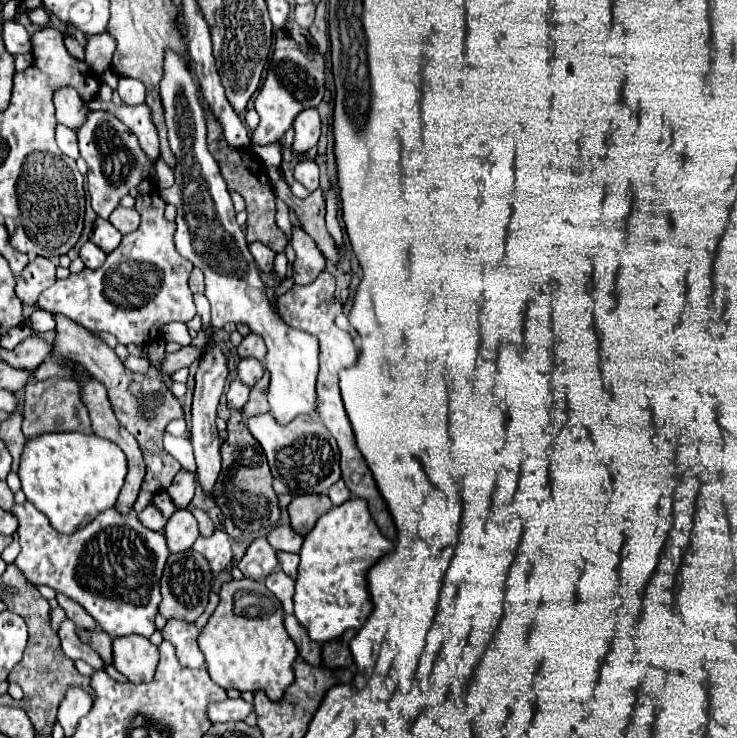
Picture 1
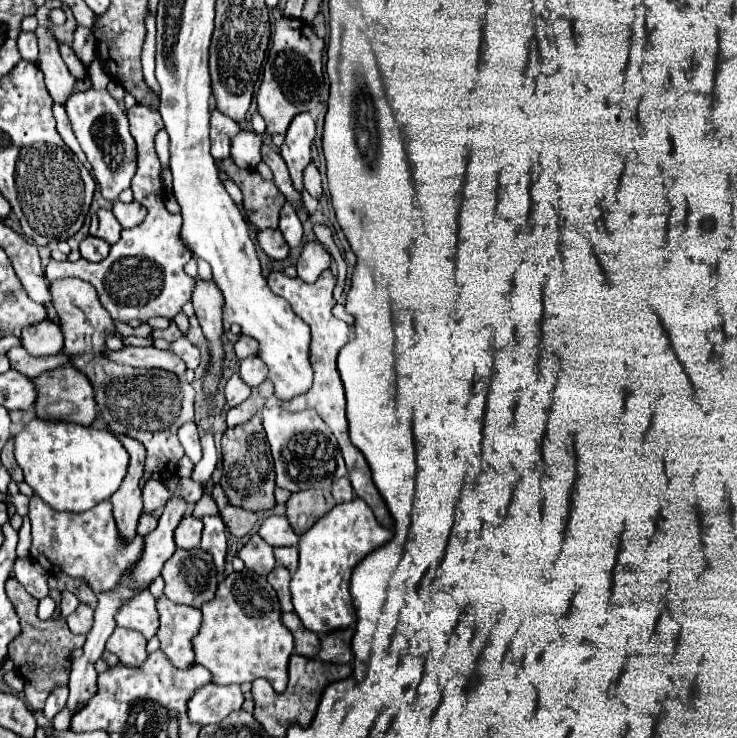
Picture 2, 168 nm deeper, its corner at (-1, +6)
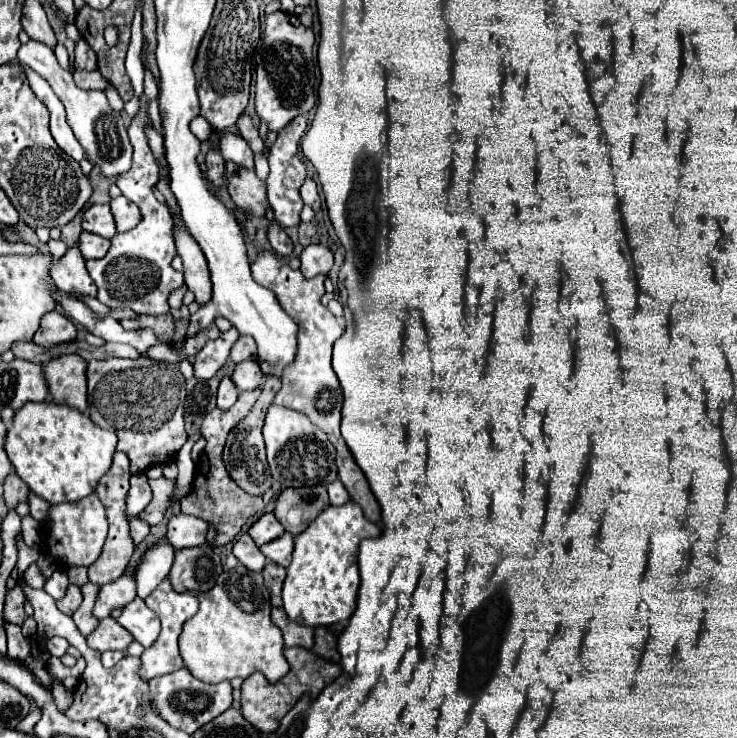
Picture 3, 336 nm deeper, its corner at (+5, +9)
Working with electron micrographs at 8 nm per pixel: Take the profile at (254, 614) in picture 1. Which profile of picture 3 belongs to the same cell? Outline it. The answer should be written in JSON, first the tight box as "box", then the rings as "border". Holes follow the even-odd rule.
{"box":[179,565,289,683],"border":[[[243,565],[225,571],[217,579],[213,589],[199,595],[199,611],[183,625],[183,633],[179,637],[179,649],[185,667],[191,671],[191,675],[195,675],[205,683],[219,683],[225,679],[229,681],[233,677],[245,679],[255,671],[261,671],[271,683],[279,681],[283,675],[289,673],[289,663],[283,655],[283,635],[277,629],[277,625],[273,625],[269,615],[271,615],[271,603],[269,603],[269,591],[263,585],[263,575],[249,571]]]}

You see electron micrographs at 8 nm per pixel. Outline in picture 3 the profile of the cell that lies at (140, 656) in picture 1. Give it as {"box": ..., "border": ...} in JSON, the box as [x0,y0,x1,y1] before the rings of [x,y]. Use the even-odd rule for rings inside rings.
{"box":[87,617,133,653],"border":[[[113,617],[101,619],[97,629],[87,637],[87,645],[99,653],[103,653],[107,649],[125,651],[131,641],[133,641],[133,637]]]}

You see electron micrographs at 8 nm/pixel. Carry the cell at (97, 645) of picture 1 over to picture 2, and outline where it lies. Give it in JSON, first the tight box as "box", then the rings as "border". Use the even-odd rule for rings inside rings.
{"box":[67,604,93,634],"border":[[[79,604],[79,608],[67,618],[69,630],[73,634],[89,634],[93,622],[93,608],[87,604]]]}

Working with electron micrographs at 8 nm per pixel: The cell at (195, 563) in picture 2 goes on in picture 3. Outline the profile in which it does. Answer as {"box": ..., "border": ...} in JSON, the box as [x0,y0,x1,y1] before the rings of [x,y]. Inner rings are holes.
{"box":[169,545,223,593],"border":[[[203,545],[193,549],[181,549],[175,553],[175,561],[169,571],[169,581],[179,593],[205,593],[215,585],[221,573],[223,567],[219,555],[211,547]]]}

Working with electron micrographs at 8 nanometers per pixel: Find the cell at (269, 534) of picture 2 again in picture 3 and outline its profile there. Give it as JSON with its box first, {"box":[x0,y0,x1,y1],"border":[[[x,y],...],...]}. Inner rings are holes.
{"box":[247,513,285,547],"border":[[[265,513],[265,515],[261,515],[261,517],[251,525],[251,529],[249,529],[247,533],[249,533],[251,539],[255,541],[255,545],[261,547],[261,545],[265,545],[265,543],[277,539],[279,535],[283,535],[285,529],[283,529],[283,525],[275,519],[273,513]]]}

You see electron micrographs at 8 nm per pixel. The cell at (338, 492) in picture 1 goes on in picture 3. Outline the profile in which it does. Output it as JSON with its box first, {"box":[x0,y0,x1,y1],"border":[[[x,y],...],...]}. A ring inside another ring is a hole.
{"box":[329,481,349,505],"border":[[[333,481],[329,487],[329,499],[331,499],[331,505],[343,505],[349,501],[349,493],[345,491],[345,487],[341,485],[341,481]]]}

